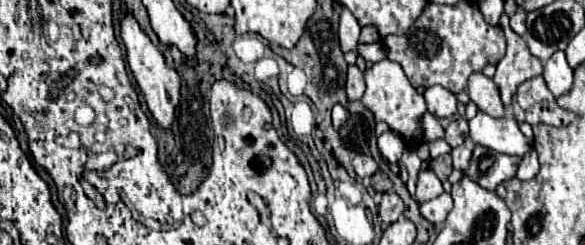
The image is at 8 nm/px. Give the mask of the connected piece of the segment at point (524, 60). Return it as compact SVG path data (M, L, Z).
M501 24L507 36L507 54L499 60L497 72L493 76L495 84L501 90L501 100L509 106L511 96L515 94L517 86L537 74L543 72L541 62L527 50L527 44L521 36L517 36L507 24Z

